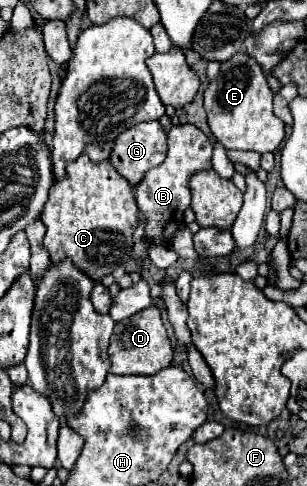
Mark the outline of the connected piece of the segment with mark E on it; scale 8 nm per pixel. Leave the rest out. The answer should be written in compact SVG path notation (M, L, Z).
M239 51L225 63L221 63L219 75L209 83L205 89L205 111L207 111L207 123L211 133L217 137L217 143L221 143L225 149L241 149L241 151L257 151L267 153L275 151L283 137L285 137L285 123L273 115L273 91L267 85L267 79L255 59L249 59L245 51Z

